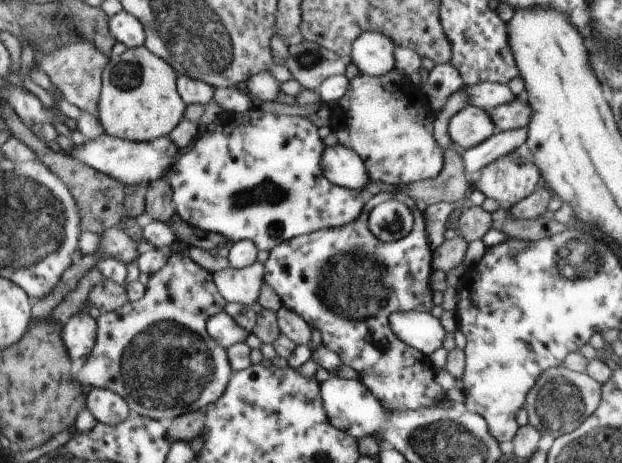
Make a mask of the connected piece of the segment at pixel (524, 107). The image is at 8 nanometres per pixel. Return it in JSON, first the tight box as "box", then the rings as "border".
{"box":[488,98,532,132],"border":[[[515,98],[509,103],[503,103],[503,106],[491,109],[488,116],[496,132],[513,131],[528,126],[532,111],[529,111],[527,103],[521,103]]]}

